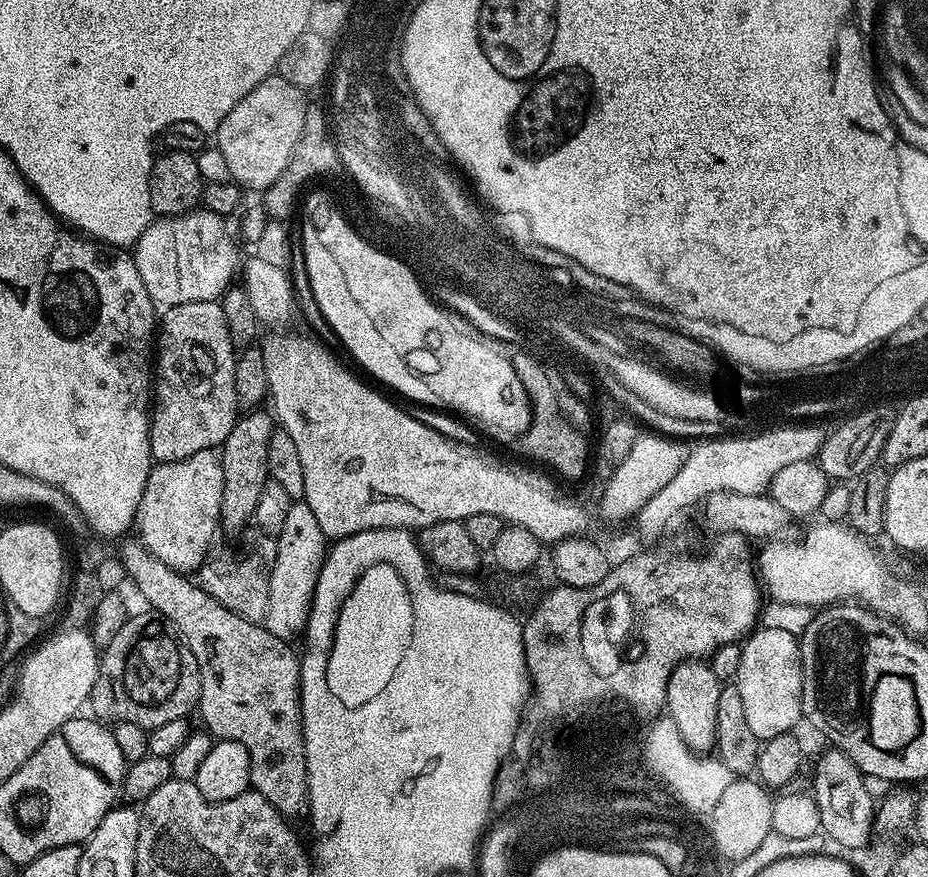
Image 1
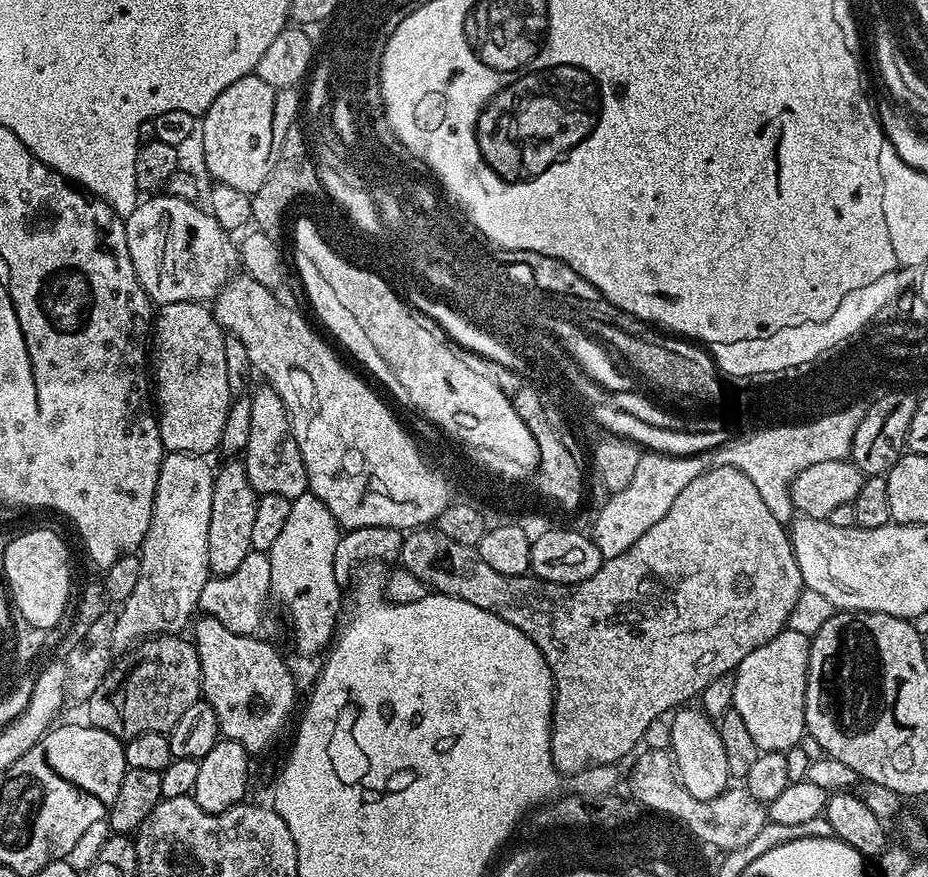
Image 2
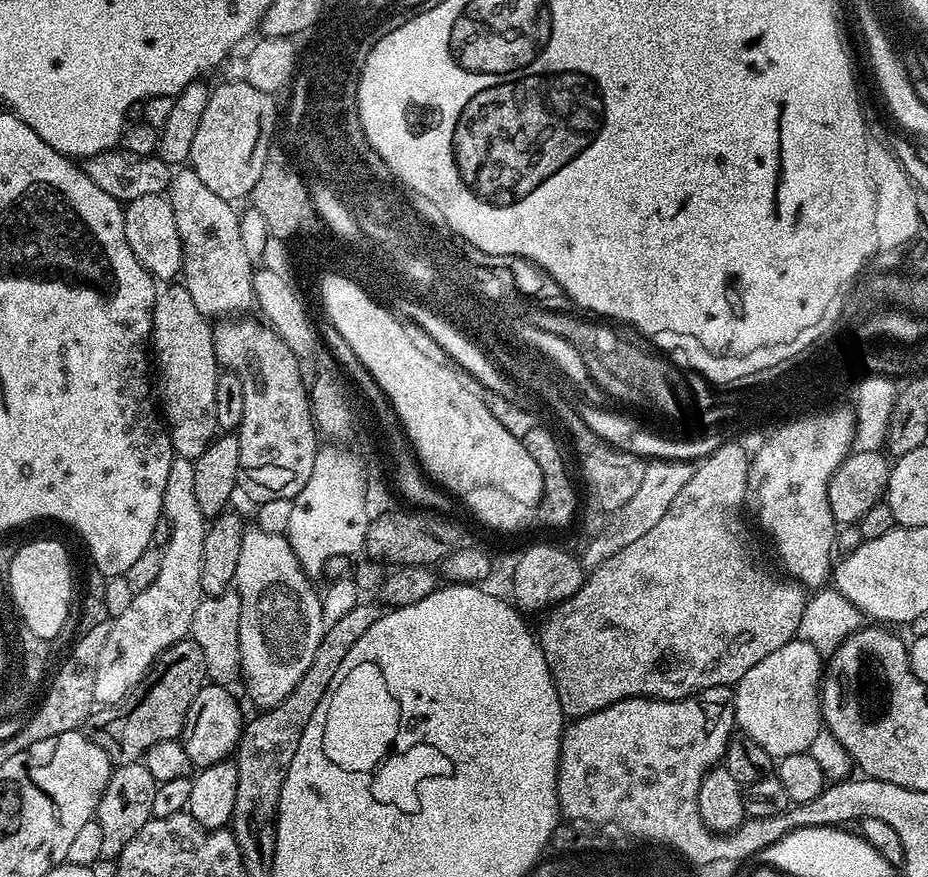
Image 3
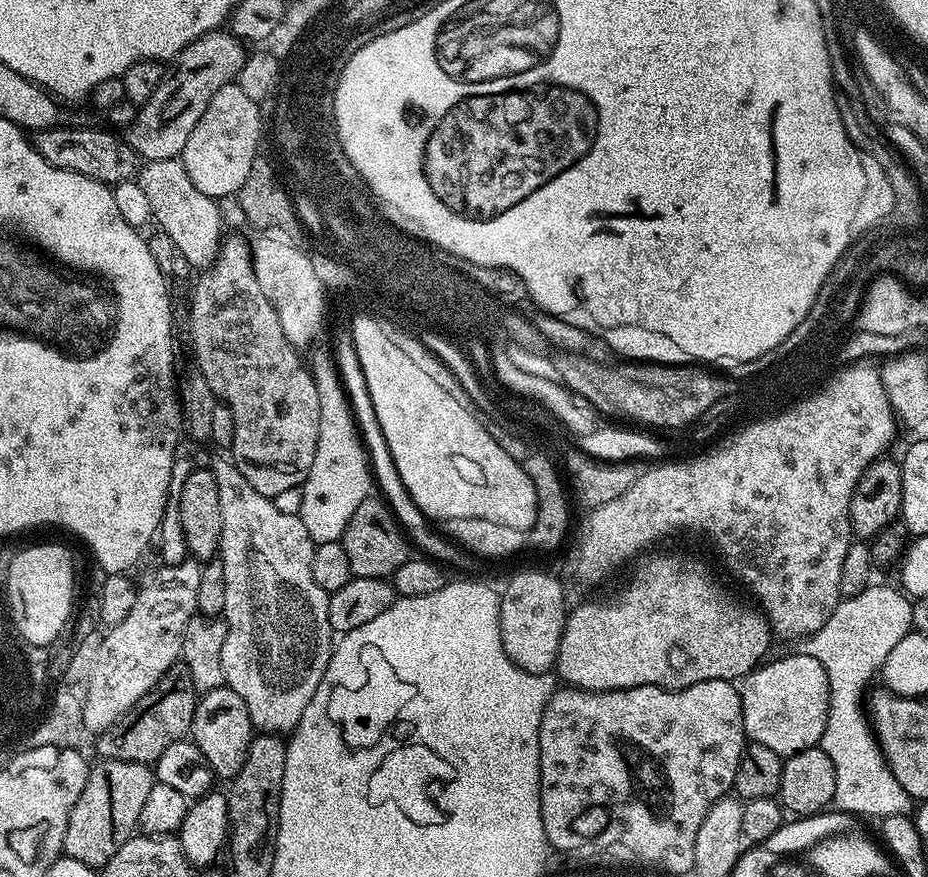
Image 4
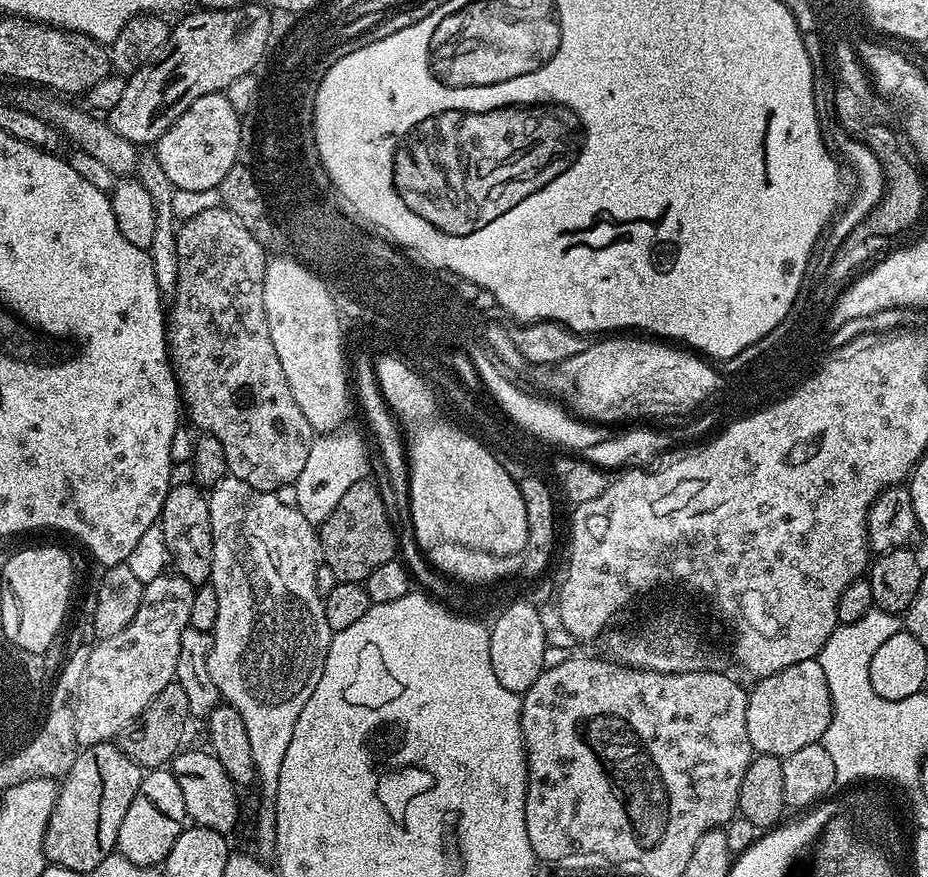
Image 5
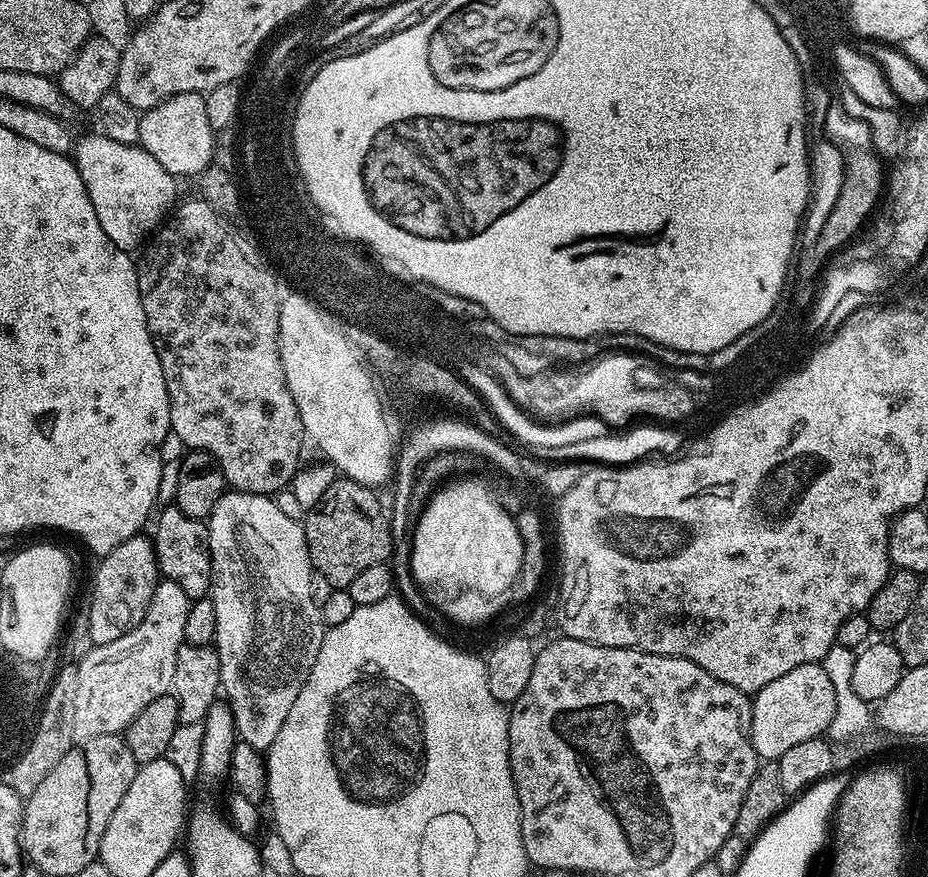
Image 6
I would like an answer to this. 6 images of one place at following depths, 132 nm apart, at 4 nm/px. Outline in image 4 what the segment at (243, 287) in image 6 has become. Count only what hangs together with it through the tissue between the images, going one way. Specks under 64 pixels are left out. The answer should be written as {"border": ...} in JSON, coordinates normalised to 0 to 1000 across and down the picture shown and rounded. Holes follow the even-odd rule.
{"border":[[[242,268],[233,298],[212,315],[216,316],[207,328],[207,352],[203,356],[203,379],[211,405],[210,418],[222,431],[234,457],[245,461],[248,472],[252,472],[248,523],[261,545],[283,566],[295,567],[313,555],[324,555],[334,540],[334,531],[338,531],[338,513],[343,513],[343,445],[329,412],[323,412],[324,403],[304,381],[304,367],[300,367],[291,340],[278,326],[270,277],[259,269]]]}

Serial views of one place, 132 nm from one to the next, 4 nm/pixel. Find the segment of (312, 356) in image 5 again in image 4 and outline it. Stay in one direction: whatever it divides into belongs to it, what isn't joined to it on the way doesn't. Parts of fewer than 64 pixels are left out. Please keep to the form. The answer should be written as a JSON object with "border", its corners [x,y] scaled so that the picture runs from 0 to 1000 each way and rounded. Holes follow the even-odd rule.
{"border":[[[281,263],[276,270],[277,274],[270,275],[270,281],[278,326],[282,326],[282,335],[291,340],[300,358],[300,367],[304,367],[304,381],[308,381],[310,389],[320,399],[328,399],[328,396],[331,398],[337,391],[336,383],[343,382],[349,369],[351,352],[346,345],[349,326],[339,312],[338,304],[332,303],[333,296],[320,291],[320,286],[316,286],[307,275],[294,269],[292,265]]]}

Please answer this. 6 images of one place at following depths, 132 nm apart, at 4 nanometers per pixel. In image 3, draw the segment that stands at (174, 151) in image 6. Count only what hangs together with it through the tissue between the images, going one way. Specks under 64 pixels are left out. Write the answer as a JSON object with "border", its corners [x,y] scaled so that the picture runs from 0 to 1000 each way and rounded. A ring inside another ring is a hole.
{"border":[[[263,89],[250,91],[247,96],[237,96],[225,104],[222,125],[218,125],[218,139],[213,139],[213,148],[209,153],[203,182],[207,195],[213,198],[213,203],[218,203],[219,210],[230,221],[235,221],[235,226],[258,230],[259,227],[262,229],[270,225],[274,208],[278,208],[278,203],[282,200],[282,189],[287,185],[289,169],[300,146],[297,113],[294,107],[275,101]]]}

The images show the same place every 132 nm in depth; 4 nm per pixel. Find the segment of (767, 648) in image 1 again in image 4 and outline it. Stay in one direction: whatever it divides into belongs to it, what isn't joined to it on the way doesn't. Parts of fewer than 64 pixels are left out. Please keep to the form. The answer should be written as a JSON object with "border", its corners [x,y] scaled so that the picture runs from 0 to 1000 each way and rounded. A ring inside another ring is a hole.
{"border":[[[859,746],[859,748],[841,748],[837,753],[831,753],[811,762],[801,777],[797,799],[802,837],[809,847],[825,851],[834,855],[834,860],[848,864],[883,849],[890,832],[892,818],[892,774],[890,764],[886,764],[886,755],[881,755],[881,750]]]}

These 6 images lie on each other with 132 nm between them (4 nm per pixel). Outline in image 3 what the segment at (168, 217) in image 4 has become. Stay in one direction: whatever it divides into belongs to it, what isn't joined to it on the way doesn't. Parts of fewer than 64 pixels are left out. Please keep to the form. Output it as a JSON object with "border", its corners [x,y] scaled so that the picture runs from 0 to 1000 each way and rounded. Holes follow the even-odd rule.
{"border":[[[203,189],[186,195],[179,226],[185,233],[198,282],[196,323],[209,340],[213,353],[223,363],[246,363],[251,358],[266,357],[263,355],[274,347],[274,299],[265,290],[265,281],[261,281],[259,246],[250,238],[253,237],[251,229],[235,226],[235,221],[230,221]]]}

